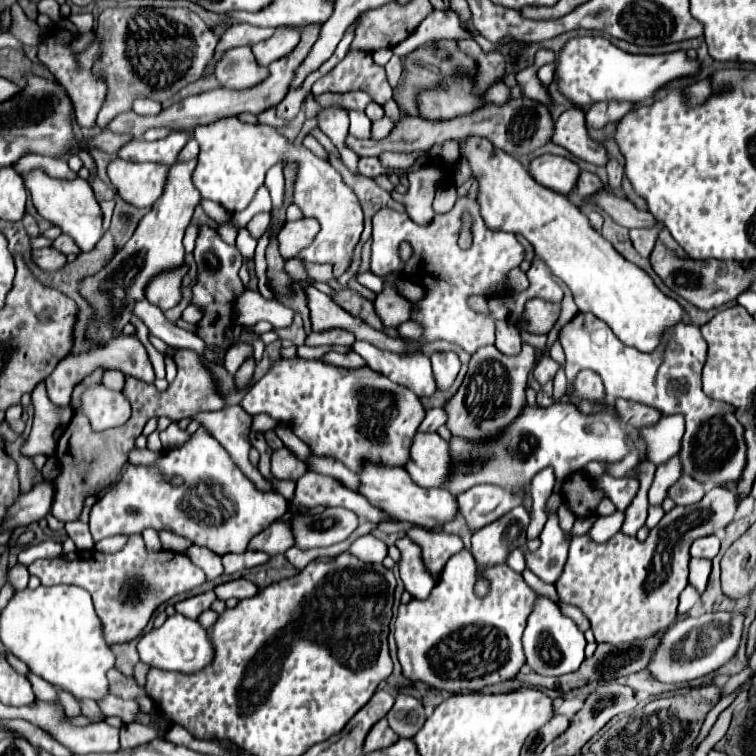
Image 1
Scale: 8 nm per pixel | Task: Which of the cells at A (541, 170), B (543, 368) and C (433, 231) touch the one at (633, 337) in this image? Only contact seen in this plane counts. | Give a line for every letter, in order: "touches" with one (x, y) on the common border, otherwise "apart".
A: touches (544, 185)
B: apart
C: touches (486, 223)

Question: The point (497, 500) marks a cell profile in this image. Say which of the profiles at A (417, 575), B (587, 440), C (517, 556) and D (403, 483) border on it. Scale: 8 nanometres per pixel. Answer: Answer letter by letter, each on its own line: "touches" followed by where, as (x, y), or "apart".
A: apart
B: touches (493, 484)
C: apart
D: touches (456, 503)

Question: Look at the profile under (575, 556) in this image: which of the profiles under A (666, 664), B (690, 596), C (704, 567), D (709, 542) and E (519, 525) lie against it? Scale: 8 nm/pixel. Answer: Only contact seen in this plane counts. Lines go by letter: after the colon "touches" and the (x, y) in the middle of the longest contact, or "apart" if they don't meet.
A: touches (668, 625)
B: touches (678, 598)
C: touches (688, 571)
D: touches (696, 539)
E: apart

